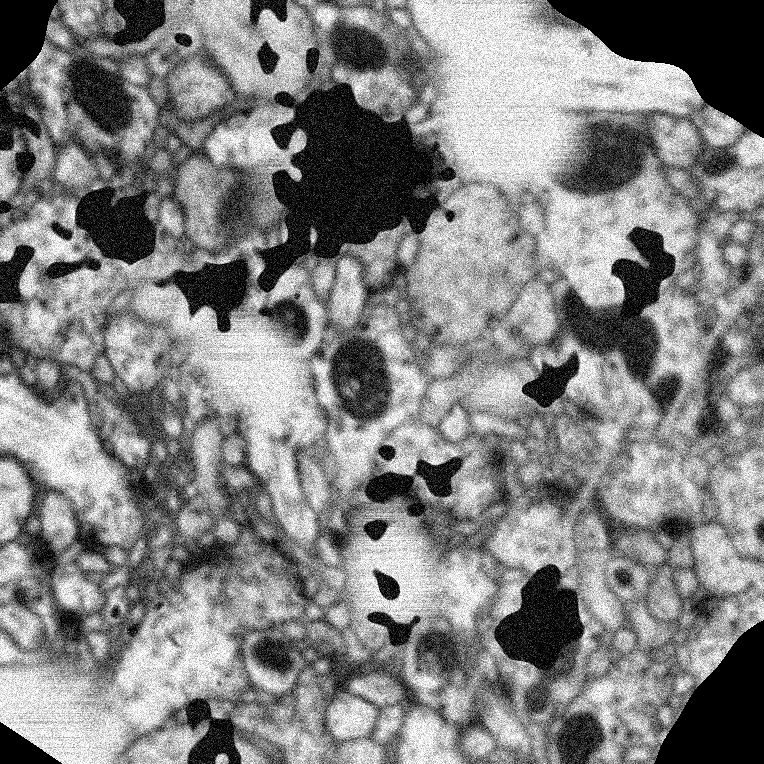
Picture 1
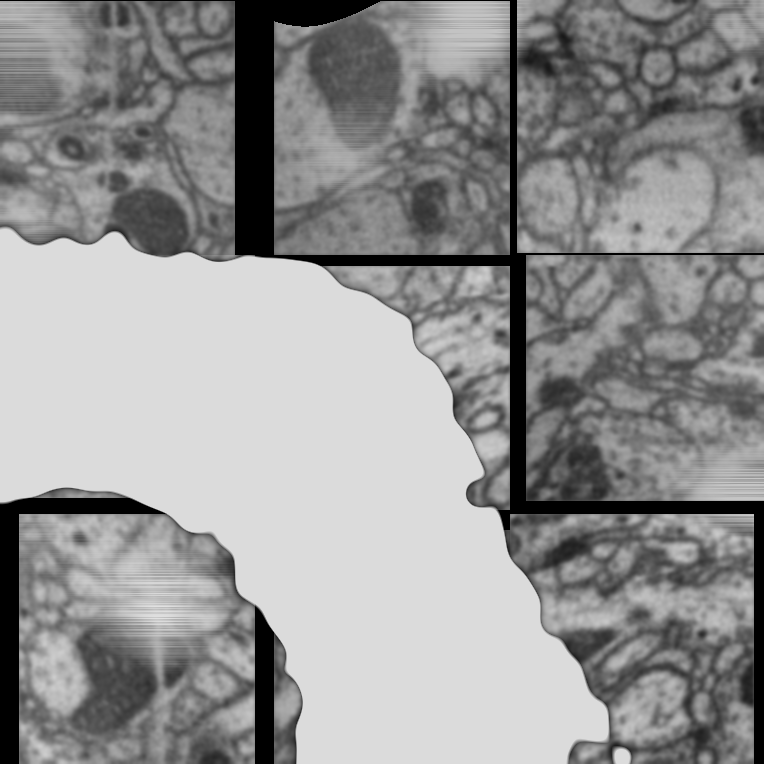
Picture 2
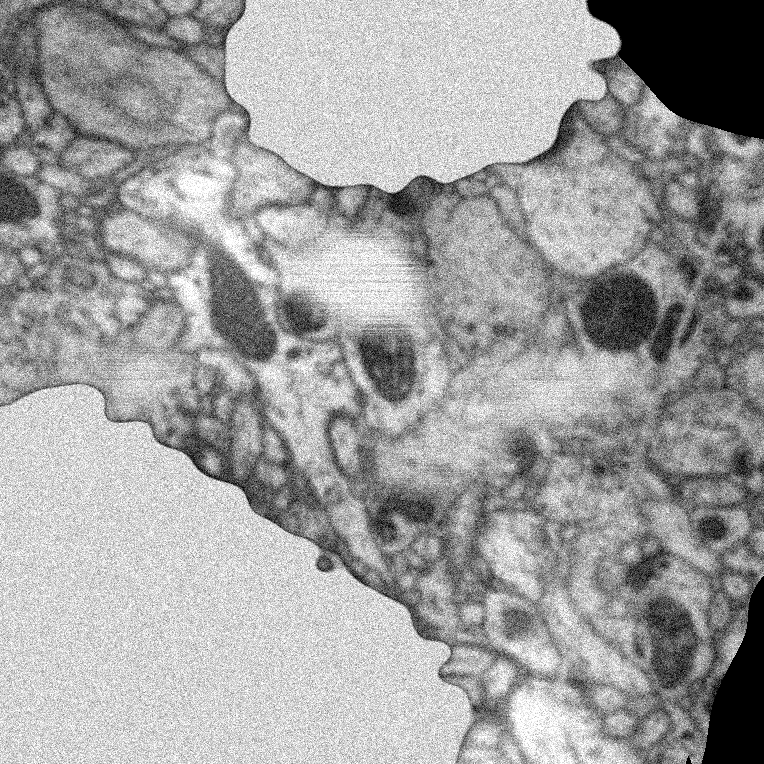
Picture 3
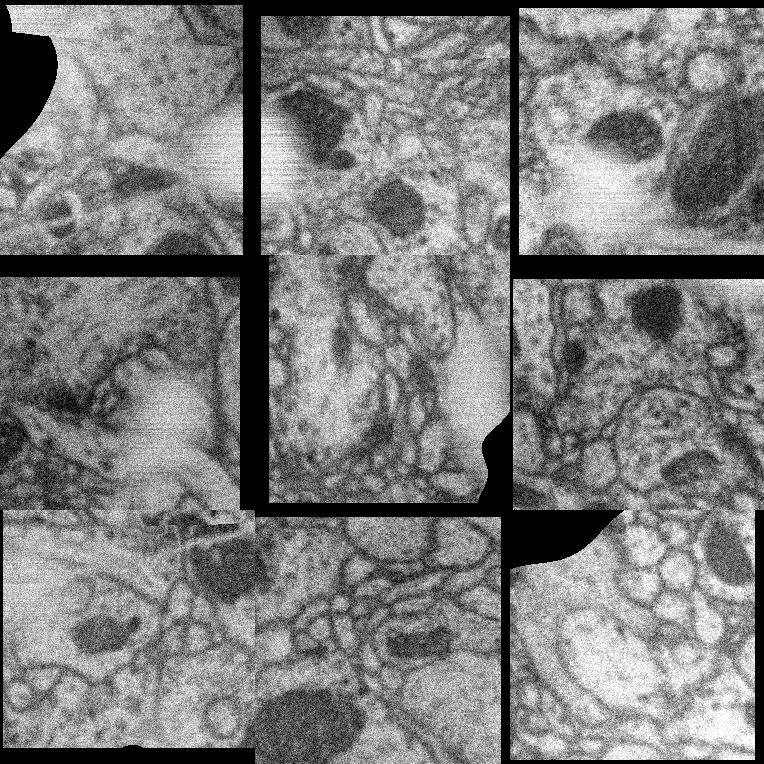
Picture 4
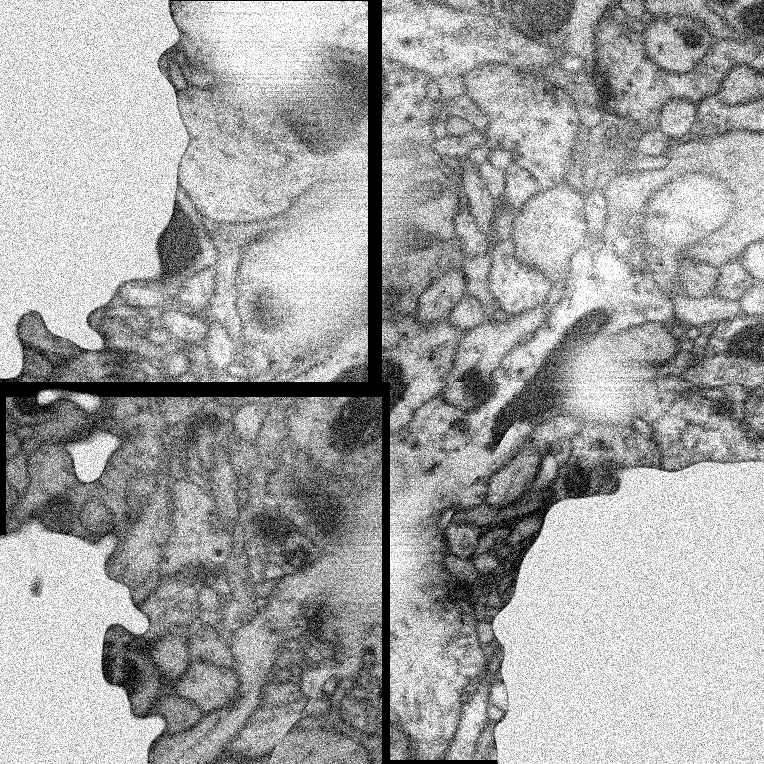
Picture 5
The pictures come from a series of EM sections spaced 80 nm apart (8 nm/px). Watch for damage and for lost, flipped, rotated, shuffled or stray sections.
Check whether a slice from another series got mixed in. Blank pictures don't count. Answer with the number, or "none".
none

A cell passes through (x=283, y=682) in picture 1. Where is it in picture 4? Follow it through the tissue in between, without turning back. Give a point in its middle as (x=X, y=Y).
(x=131, y=374)

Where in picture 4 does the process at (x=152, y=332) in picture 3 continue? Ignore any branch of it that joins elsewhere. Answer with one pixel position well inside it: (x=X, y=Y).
(x=599, y=468)

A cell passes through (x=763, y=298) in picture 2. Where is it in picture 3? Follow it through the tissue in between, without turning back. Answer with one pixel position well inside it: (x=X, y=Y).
(x=18, y=160)

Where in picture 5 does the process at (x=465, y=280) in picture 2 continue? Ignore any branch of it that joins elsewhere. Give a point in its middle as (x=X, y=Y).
(x=438, y=304)

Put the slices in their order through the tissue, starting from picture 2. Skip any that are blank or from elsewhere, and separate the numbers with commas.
2, 4, 5, 3, 1

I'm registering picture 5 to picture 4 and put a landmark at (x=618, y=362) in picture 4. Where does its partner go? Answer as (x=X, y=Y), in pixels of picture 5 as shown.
(x=700, y=446)

